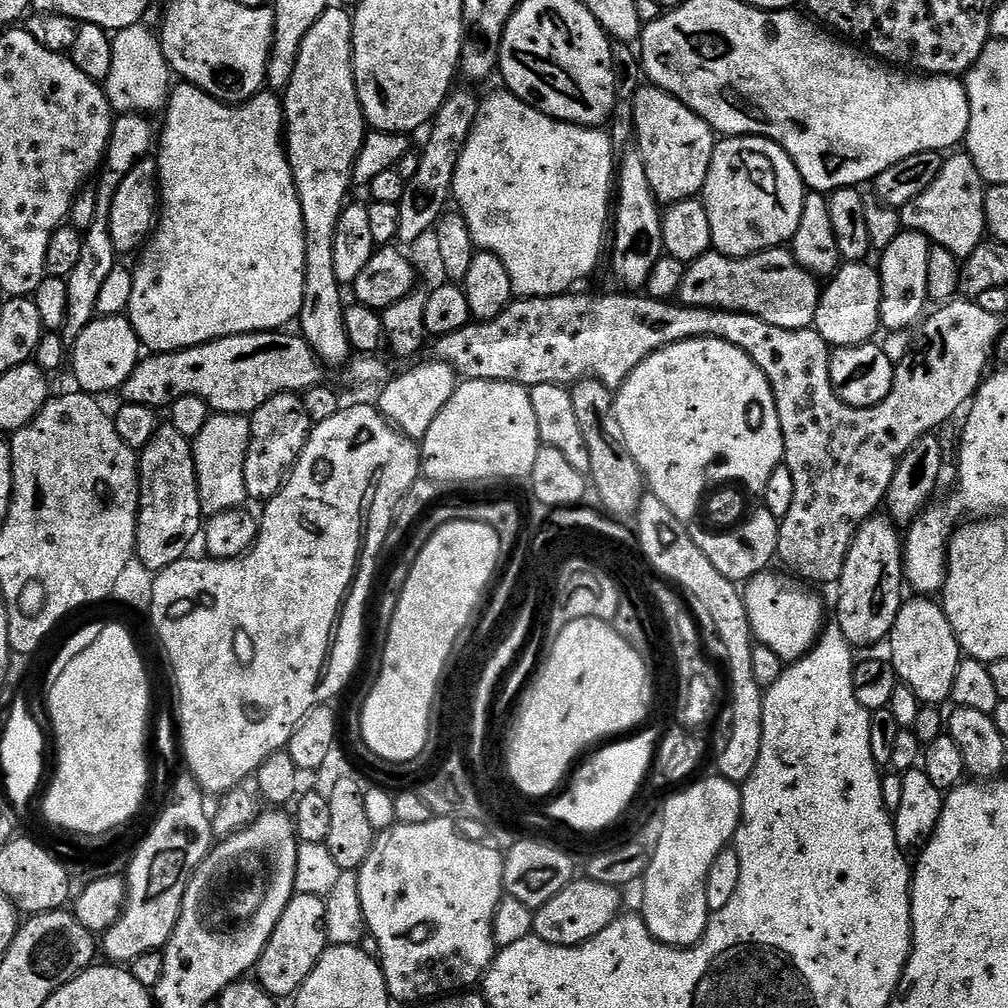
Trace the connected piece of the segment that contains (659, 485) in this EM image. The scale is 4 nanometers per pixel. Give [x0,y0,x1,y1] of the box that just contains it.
[615,336,784,521]

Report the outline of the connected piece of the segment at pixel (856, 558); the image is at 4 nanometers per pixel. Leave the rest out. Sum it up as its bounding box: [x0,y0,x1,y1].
[836,515,906,650]

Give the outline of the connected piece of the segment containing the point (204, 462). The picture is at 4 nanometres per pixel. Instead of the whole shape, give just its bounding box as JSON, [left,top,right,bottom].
[192,412,252,514]

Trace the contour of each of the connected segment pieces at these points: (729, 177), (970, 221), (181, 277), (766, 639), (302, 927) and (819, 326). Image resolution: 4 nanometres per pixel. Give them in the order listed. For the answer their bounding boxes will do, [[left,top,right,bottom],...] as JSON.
[[702,136,805,258],[899,155,985,258],[126,82,308,354],[743,570,824,663],[254,894,329,997],[814,262,882,349]]

